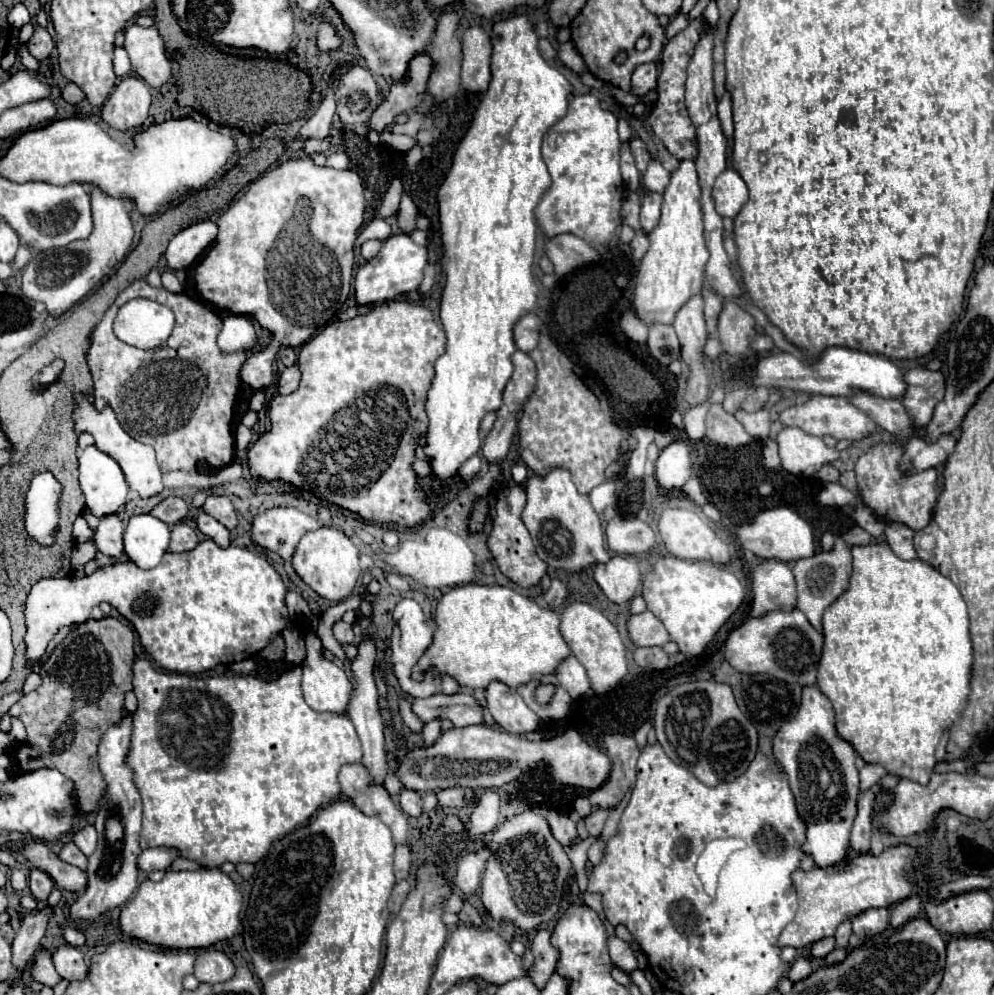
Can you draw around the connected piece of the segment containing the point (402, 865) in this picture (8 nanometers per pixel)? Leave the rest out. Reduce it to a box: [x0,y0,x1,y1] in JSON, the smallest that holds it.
[394,844,410,880]

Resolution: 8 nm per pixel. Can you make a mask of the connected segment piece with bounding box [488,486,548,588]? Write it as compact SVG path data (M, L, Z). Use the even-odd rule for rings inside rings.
M502 486L496 494L496 518L492 522L492 534L488 538L488 548L494 554L494 560L500 572L522 588L534 588L546 576L548 566L536 556L532 538L522 522L522 512L526 506L526 492L520 486Z

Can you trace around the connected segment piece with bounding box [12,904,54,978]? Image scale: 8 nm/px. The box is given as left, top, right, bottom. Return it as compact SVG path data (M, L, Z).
M46 904L40 912L32 912L24 916L22 926L12 944L12 966L16 974L14 978L20 978L20 972L24 972L24 966L30 964L34 952L40 948L40 938L46 934L52 912L54 912L54 906Z

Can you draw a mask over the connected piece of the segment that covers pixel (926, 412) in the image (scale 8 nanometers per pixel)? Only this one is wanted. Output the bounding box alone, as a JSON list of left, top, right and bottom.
[902,368,946,428]

